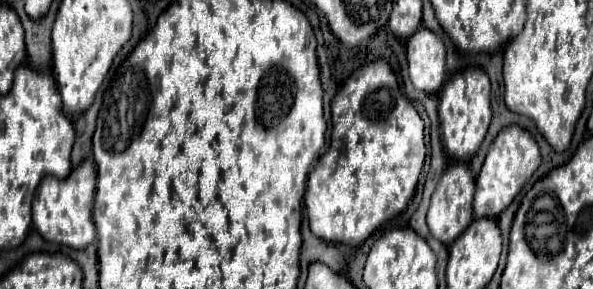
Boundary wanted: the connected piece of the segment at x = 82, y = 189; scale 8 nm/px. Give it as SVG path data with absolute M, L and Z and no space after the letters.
M83 160L65 180L55 176L47 176L35 194L33 202L33 226L39 234L57 244L65 244L75 250L87 248L95 240L95 224L93 224L93 198L95 198L97 174L95 164L91 160Z

